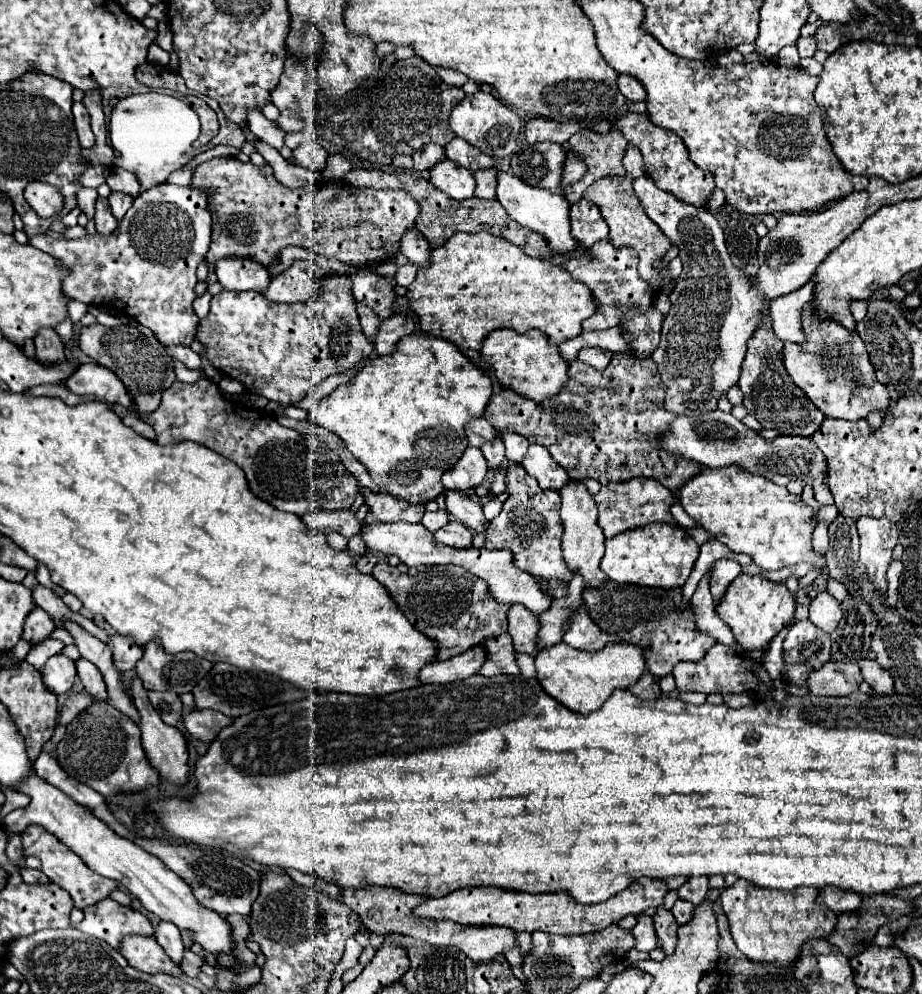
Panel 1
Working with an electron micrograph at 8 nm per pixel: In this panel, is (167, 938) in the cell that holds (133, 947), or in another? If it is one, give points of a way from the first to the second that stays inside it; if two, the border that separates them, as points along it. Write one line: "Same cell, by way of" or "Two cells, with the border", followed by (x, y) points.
Two cells, with the border (153, 937), (162, 947), (162, 950), (176, 964), (180, 965)

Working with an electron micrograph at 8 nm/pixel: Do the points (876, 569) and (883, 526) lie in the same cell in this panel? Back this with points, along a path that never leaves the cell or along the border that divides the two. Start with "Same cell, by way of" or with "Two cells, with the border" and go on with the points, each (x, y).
Same cell, by way of (875, 539)

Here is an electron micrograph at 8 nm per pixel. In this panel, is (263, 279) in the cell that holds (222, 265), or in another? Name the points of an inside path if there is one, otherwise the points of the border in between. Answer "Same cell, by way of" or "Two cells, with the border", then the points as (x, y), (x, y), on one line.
Same cell, by way of (239, 285)

